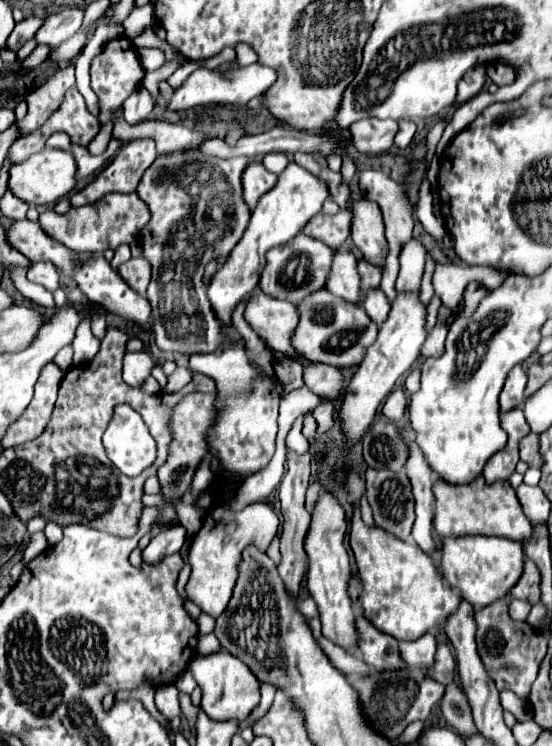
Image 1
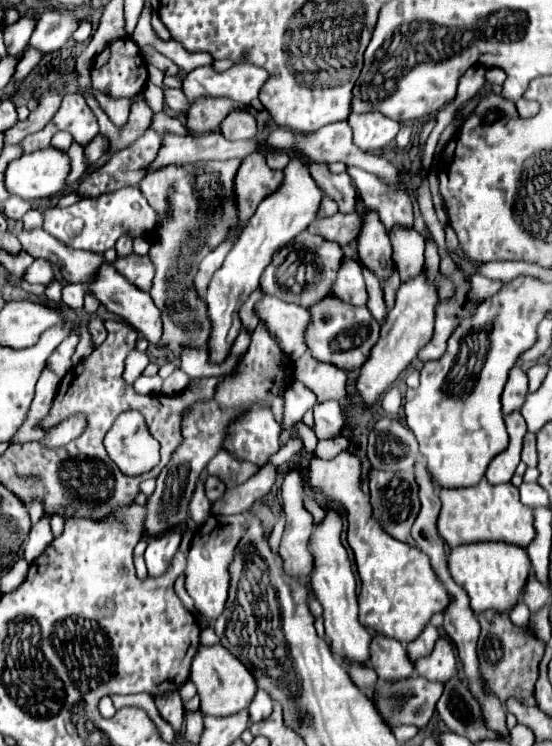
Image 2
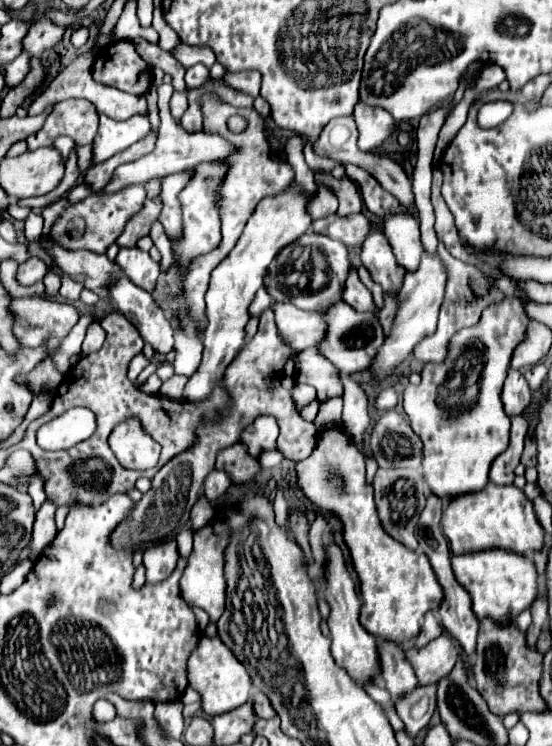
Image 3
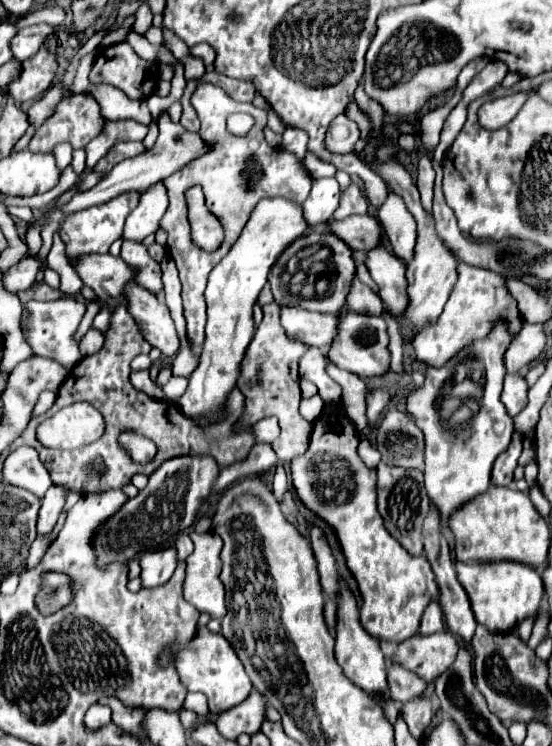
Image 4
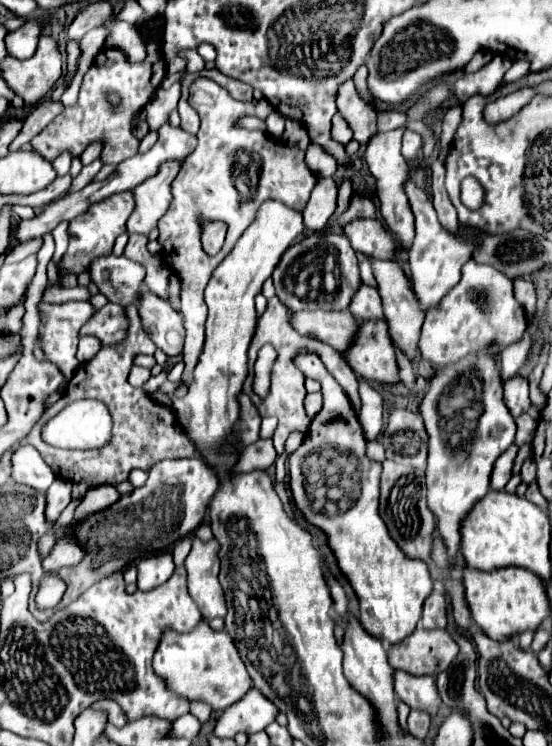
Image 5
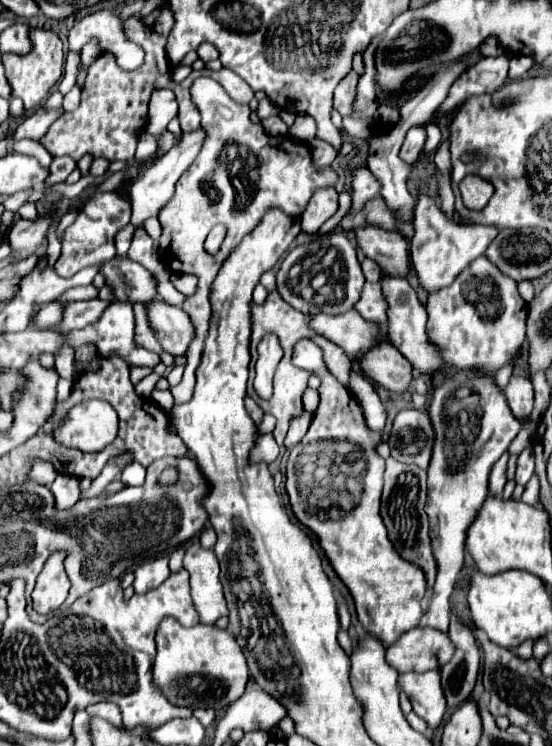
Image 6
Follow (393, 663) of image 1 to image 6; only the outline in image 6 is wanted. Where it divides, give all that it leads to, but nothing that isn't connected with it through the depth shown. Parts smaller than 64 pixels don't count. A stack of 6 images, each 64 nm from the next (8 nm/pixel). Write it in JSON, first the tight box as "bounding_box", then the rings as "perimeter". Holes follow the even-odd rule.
{"bounding_box":[398,672,446,730],"perimeter":[[[406,672],[398,676],[398,684],[412,702],[414,712],[428,722],[428,730],[438,728],[446,712],[444,692],[440,688],[440,672]]]}

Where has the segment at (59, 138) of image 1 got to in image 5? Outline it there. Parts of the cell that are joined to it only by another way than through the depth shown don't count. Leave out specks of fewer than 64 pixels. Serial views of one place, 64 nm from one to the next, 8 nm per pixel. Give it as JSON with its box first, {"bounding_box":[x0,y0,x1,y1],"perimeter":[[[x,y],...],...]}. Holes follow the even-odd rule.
{"bounding_box":[52,152,72,176],"perimeter":[[[62,152],[62,154],[52,162],[52,166],[54,166],[56,172],[58,172],[58,176],[64,176],[64,174],[70,170],[70,160],[72,160],[72,154],[70,154],[70,152]]]}

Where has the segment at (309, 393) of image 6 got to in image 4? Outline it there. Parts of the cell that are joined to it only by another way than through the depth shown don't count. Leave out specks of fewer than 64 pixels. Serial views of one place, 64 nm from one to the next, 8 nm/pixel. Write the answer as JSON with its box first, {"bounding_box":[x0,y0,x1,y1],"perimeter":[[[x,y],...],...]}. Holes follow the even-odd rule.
{"bounding_box":[300,396,324,422],"perimeter":[[[312,396],[312,398],[308,398],[308,400],[302,400],[302,404],[300,404],[300,414],[302,414],[308,422],[314,422],[314,420],[320,418],[322,408],[324,408],[324,402],[320,400],[320,396]]]}

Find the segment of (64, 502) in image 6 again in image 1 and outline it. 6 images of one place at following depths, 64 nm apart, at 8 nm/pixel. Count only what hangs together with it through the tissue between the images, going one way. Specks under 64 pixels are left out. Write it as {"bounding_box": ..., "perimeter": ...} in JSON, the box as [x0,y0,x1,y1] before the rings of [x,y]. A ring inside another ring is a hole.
{"bounding_box":[22,532,46,564],"perimeter":[[[38,532],[38,534],[34,534],[32,536],[32,542],[26,546],[26,550],[24,550],[24,556],[22,556],[22,562],[26,564],[28,560],[32,560],[32,558],[36,558],[42,550],[46,548],[46,538],[44,538],[44,534],[42,532]]]}

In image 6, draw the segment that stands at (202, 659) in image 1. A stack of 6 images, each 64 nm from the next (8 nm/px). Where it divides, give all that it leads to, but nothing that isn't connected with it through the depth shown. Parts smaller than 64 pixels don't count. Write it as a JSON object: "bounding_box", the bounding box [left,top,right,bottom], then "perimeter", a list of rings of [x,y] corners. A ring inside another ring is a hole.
{"bounding_box":[152,618,250,710],"perimeter":[[[166,618],[156,632],[156,646],[158,646],[158,654],[152,664],[152,678],[156,680],[156,684],[160,686],[164,696],[168,700],[172,700],[172,704],[190,706],[190,708],[210,706],[210,708],[218,710],[218,708],[226,708],[228,704],[232,704],[246,692],[246,686],[250,680],[246,658],[242,654],[242,648],[236,644],[236,640],[232,638],[230,632],[220,630],[216,626],[204,626],[204,624],[184,628],[174,618]]]}

